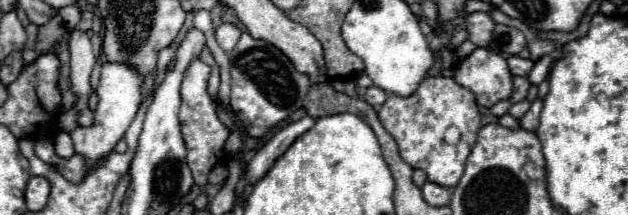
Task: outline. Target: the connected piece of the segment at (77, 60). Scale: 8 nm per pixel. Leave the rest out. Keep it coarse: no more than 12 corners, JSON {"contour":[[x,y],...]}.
{"contour":[[70,32],[72,92],[80,126],[92,126],[90,74],[96,64],[88,32]]}

